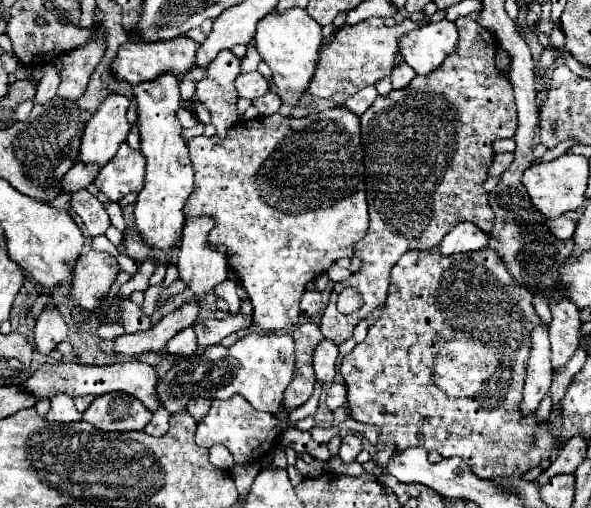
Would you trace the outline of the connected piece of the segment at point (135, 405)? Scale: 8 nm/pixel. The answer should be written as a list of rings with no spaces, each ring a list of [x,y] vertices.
[[[120,391],[96,397],[84,413],[84,421],[104,431],[142,431],[150,419],[152,411],[136,397]]]

